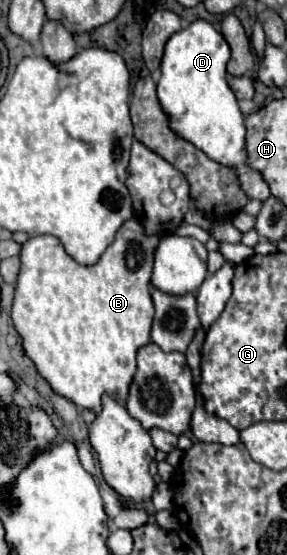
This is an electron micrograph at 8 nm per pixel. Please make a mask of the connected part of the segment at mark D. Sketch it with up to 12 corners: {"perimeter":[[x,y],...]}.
{"perimeter":[[206,19],[166,43],[158,99],[172,129],[236,167],[248,197],[244,115],[226,78],[230,47]]}

